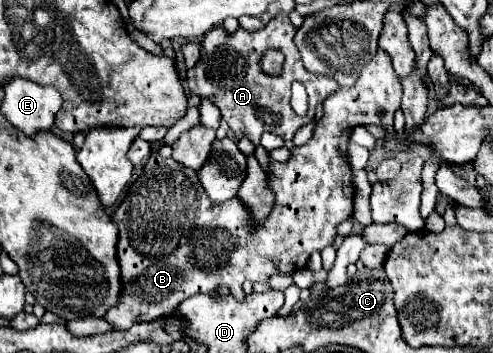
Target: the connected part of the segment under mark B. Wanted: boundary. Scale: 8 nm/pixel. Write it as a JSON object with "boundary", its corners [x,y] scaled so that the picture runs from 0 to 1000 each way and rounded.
{"boundary":[[[769,139],[712,252],[688,252],[655,286],[659,320],[635,388],[615,416],[598,416],[582,462],[550,450],[554,501],[546,513],[558,541],[558,586],[533,643],[513,660],[505,660],[501,592],[485,581],[481,558],[456,581],[420,569],[391,479],[310,433],[225,615],[241,643],[245,836],[241,858],[217,881],[213,909],[233,932],[262,932],[270,915],[347,892],[379,841],[432,830],[440,807],[465,813],[469,836],[493,853],[493,796],[542,802],[562,773],[615,762],[627,722],[671,694],[684,637],[716,609],[716,518],[704,456],[712,365],[757,343],[797,382],[797,326],[809,297],[809,218],[793,195],[785,150]]]}

